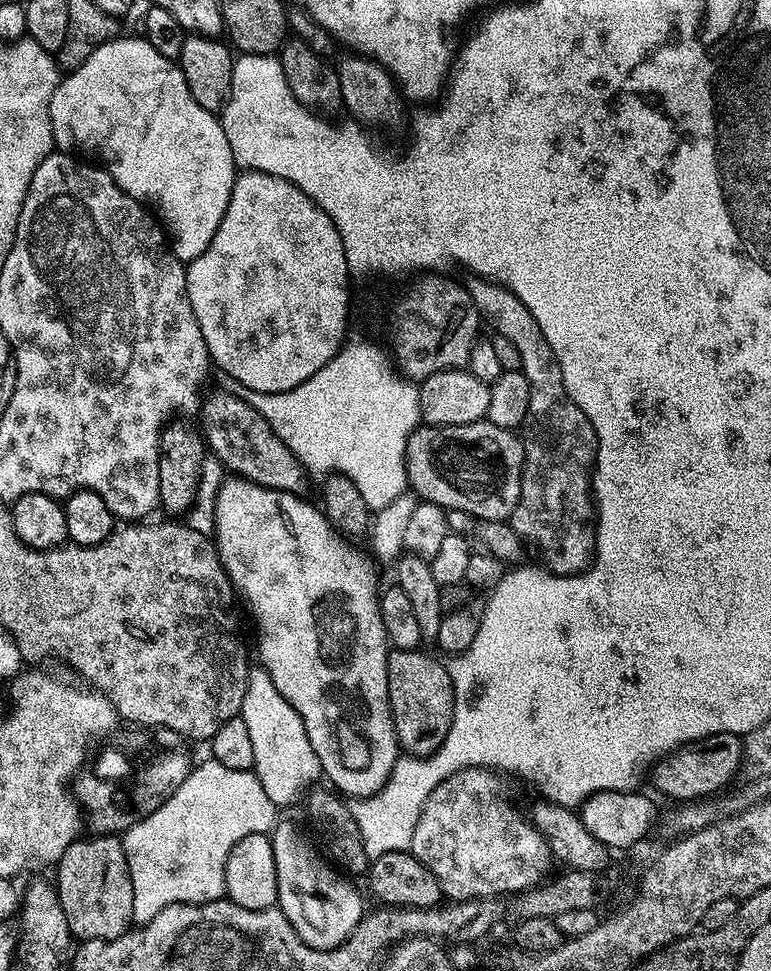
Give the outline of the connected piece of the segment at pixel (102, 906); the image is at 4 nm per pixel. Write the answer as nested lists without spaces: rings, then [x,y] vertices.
[[[89,835],[85,838],[77,838],[66,850],[58,863],[55,865],[56,876],[54,883],[57,896],[62,902],[62,910],[66,914],[68,929],[72,931],[73,937],[77,941],[85,940],[113,940],[129,931],[133,923],[132,911],[134,910],[134,890],[130,882],[130,870],[126,862],[124,845],[116,836],[97,836]]]

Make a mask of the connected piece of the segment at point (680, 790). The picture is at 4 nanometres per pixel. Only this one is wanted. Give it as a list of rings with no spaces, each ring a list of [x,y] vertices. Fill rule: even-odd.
[[[723,732],[708,736],[704,740],[689,743],[687,746],[677,746],[657,759],[651,765],[652,784],[664,796],[680,802],[700,802],[705,798],[712,798],[719,788],[724,788],[736,774],[742,755],[741,737],[732,732]]]

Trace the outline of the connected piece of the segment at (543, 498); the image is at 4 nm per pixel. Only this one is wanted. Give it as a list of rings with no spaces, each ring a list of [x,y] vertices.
[[[477,274],[467,278],[467,290],[481,317],[496,327],[495,335],[514,342],[520,359],[520,371],[524,373],[526,382],[530,382],[530,410],[526,410],[526,418],[522,425],[524,469],[520,475],[518,506],[514,506],[510,517],[511,526],[521,538],[530,544],[532,542],[540,550],[540,556],[552,574],[577,575],[593,563],[596,550],[591,478],[596,463],[596,431],[590,418],[586,418],[586,414],[582,414],[582,410],[568,397],[560,363],[554,350],[550,350],[550,342],[546,342],[546,334],[542,334],[542,326],[538,326],[538,318],[534,318],[528,307],[503,283]]]

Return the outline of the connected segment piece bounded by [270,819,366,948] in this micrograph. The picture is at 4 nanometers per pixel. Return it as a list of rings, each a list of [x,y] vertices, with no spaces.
[[[283,820],[270,833],[278,878],[276,899],[304,944],[312,948],[336,948],[351,936],[366,915],[360,892],[347,875],[341,874],[325,859],[321,849],[311,839],[308,841],[296,829],[294,821]]]

